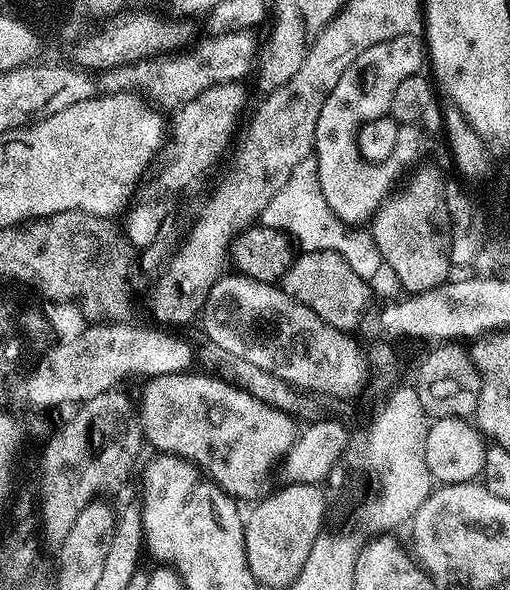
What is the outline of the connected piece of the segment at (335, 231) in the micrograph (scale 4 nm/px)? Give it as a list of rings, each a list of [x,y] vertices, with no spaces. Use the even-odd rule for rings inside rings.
[[[311,159],[297,164],[290,173],[289,179],[262,210],[260,220],[263,225],[276,227],[278,230],[285,230],[286,233],[289,233],[303,253],[332,250],[344,256],[352,270],[361,278],[372,280],[380,268],[383,269],[382,253],[369,231],[350,231],[353,229],[339,221],[332,212],[332,208],[328,206],[324,194],[320,192],[318,165]],[[309,164],[310,170],[306,170],[306,166]],[[302,178],[310,178],[310,182],[302,182]]]

